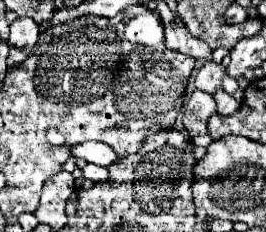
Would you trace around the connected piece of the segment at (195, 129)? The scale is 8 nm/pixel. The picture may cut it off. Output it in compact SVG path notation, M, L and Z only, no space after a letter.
M196 89L186 103L182 123L186 131L196 137L196 135L206 135L208 133L208 119L216 113L216 101L210 93Z

